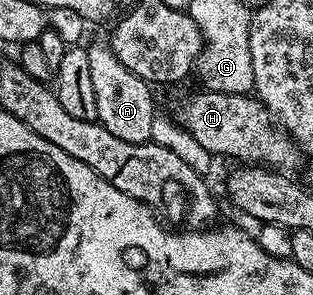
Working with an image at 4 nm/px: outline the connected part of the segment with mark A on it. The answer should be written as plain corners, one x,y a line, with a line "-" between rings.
104,44
88,46
91,59
91,84
95,87
95,103
97,104
97,121
104,129
111,131
115,139
123,139
127,143
152,142
153,137
153,93
150,82
133,74
116,58
109,47

